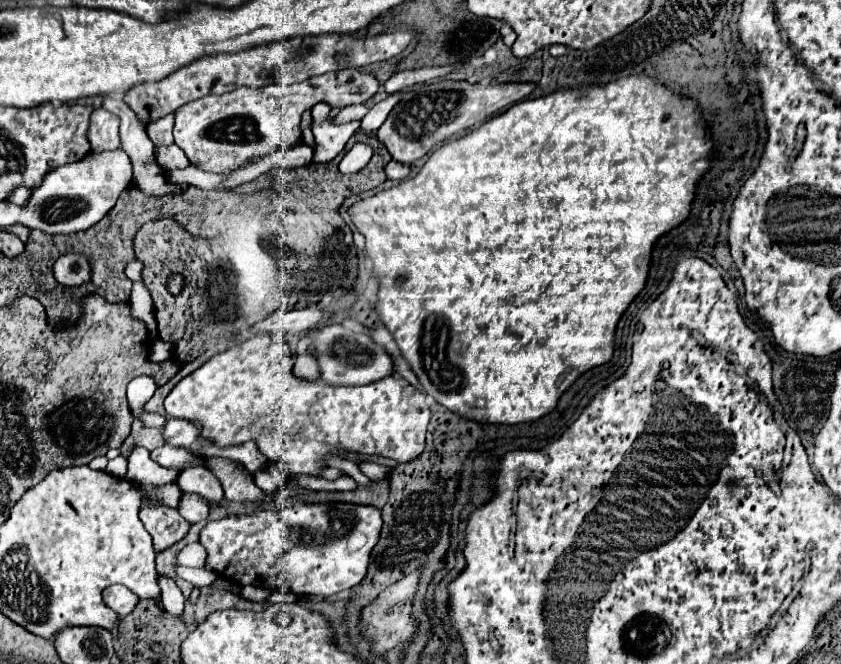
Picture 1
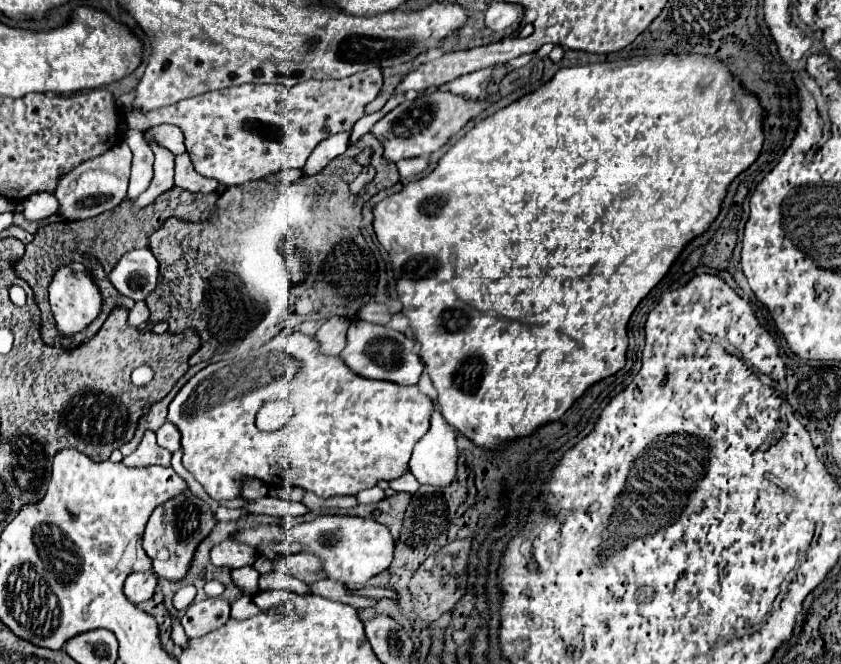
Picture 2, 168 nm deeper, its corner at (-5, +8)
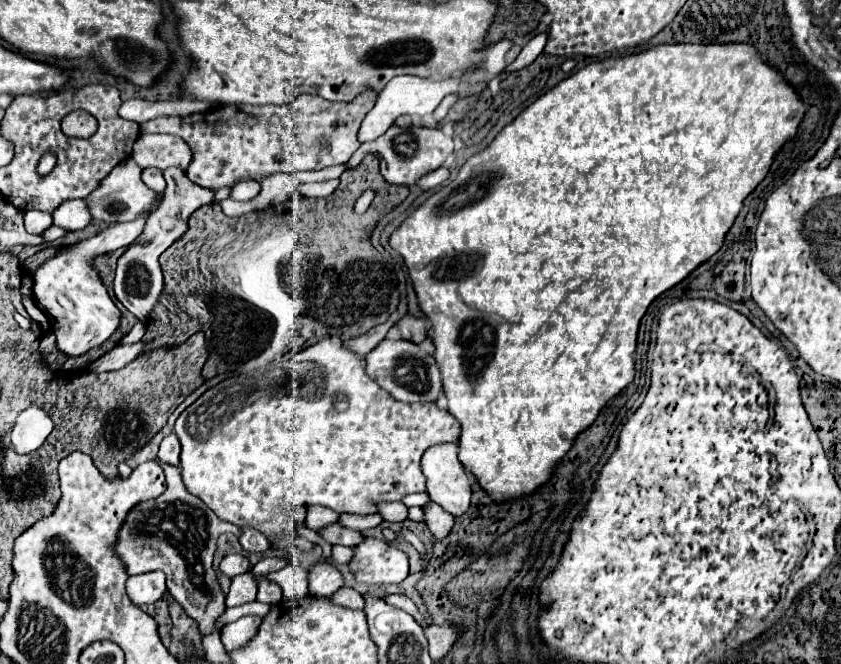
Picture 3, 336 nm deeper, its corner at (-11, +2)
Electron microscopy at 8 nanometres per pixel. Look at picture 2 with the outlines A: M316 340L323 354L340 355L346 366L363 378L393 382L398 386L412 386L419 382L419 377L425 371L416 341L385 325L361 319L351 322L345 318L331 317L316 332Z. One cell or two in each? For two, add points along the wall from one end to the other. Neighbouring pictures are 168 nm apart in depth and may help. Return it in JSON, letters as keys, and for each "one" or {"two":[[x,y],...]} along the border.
{"A":{"two":[[351,322],[346,332],[345,344],[340,355]]}}

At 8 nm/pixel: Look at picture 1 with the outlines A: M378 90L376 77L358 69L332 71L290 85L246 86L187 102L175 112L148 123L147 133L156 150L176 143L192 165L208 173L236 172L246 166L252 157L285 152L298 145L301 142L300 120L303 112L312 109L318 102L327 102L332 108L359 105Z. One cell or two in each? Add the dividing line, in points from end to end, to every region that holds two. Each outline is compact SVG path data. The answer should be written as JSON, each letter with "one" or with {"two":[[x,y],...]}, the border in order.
{"A":{"two":[[175,112],[172,126],[174,142]]}}

